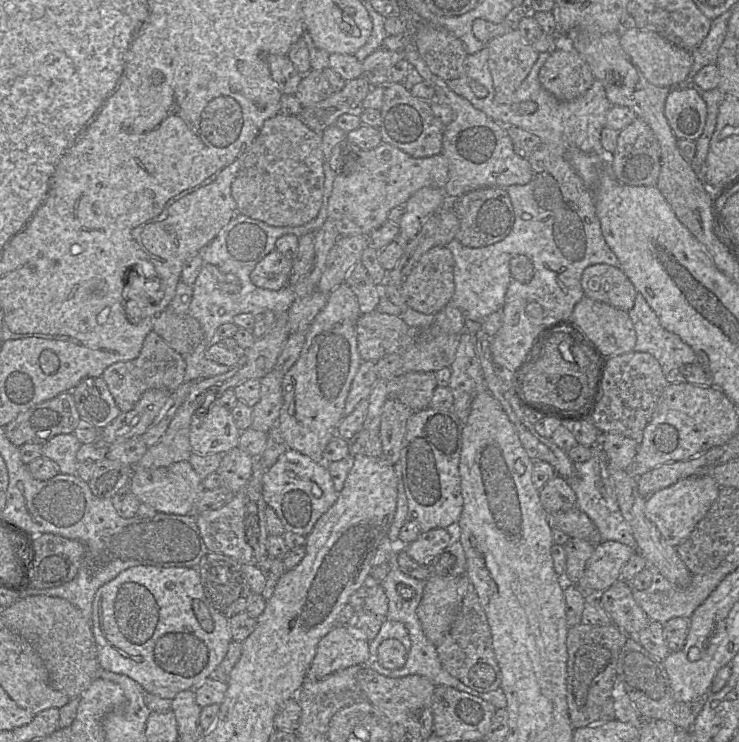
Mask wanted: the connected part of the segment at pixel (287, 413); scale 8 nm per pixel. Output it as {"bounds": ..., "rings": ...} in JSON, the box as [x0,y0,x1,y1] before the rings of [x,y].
{"bounds":[277,283,362,463],"rings":[[[341,283],[329,293],[325,306],[305,333],[305,343],[297,361],[283,377],[282,406],[277,426],[289,450],[306,455],[317,463],[324,463],[323,451],[336,435],[336,428],[344,417],[345,402],[362,363],[356,337],[356,323],[361,315],[356,295],[346,283]]]}

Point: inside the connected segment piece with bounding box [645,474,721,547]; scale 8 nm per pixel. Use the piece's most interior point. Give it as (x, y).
(675, 510)

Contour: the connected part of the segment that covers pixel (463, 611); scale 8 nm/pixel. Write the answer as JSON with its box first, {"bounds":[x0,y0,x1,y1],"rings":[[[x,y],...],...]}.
{"bounds":[436,573,501,692],"rings":[[[465,573],[458,576],[458,594],[462,601],[457,616],[443,641],[436,647],[439,659],[443,668],[465,685],[479,692],[496,690],[501,685],[501,672],[493,649],[490,626],[478,594]]]}

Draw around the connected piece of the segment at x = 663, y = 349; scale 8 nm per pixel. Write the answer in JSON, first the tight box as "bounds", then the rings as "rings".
{"bounds":[628,293,697,377],"rings":[[[636,293],[634,306],[628,311],[628,314],[636,333],[634,351],[652,355],[658,361],[665,377],[674,368],[678,368],[684,364],[697,363],[697,356],[693,349],[684,343],[678,335],[663,328],[657,315],[641,293]]]}

